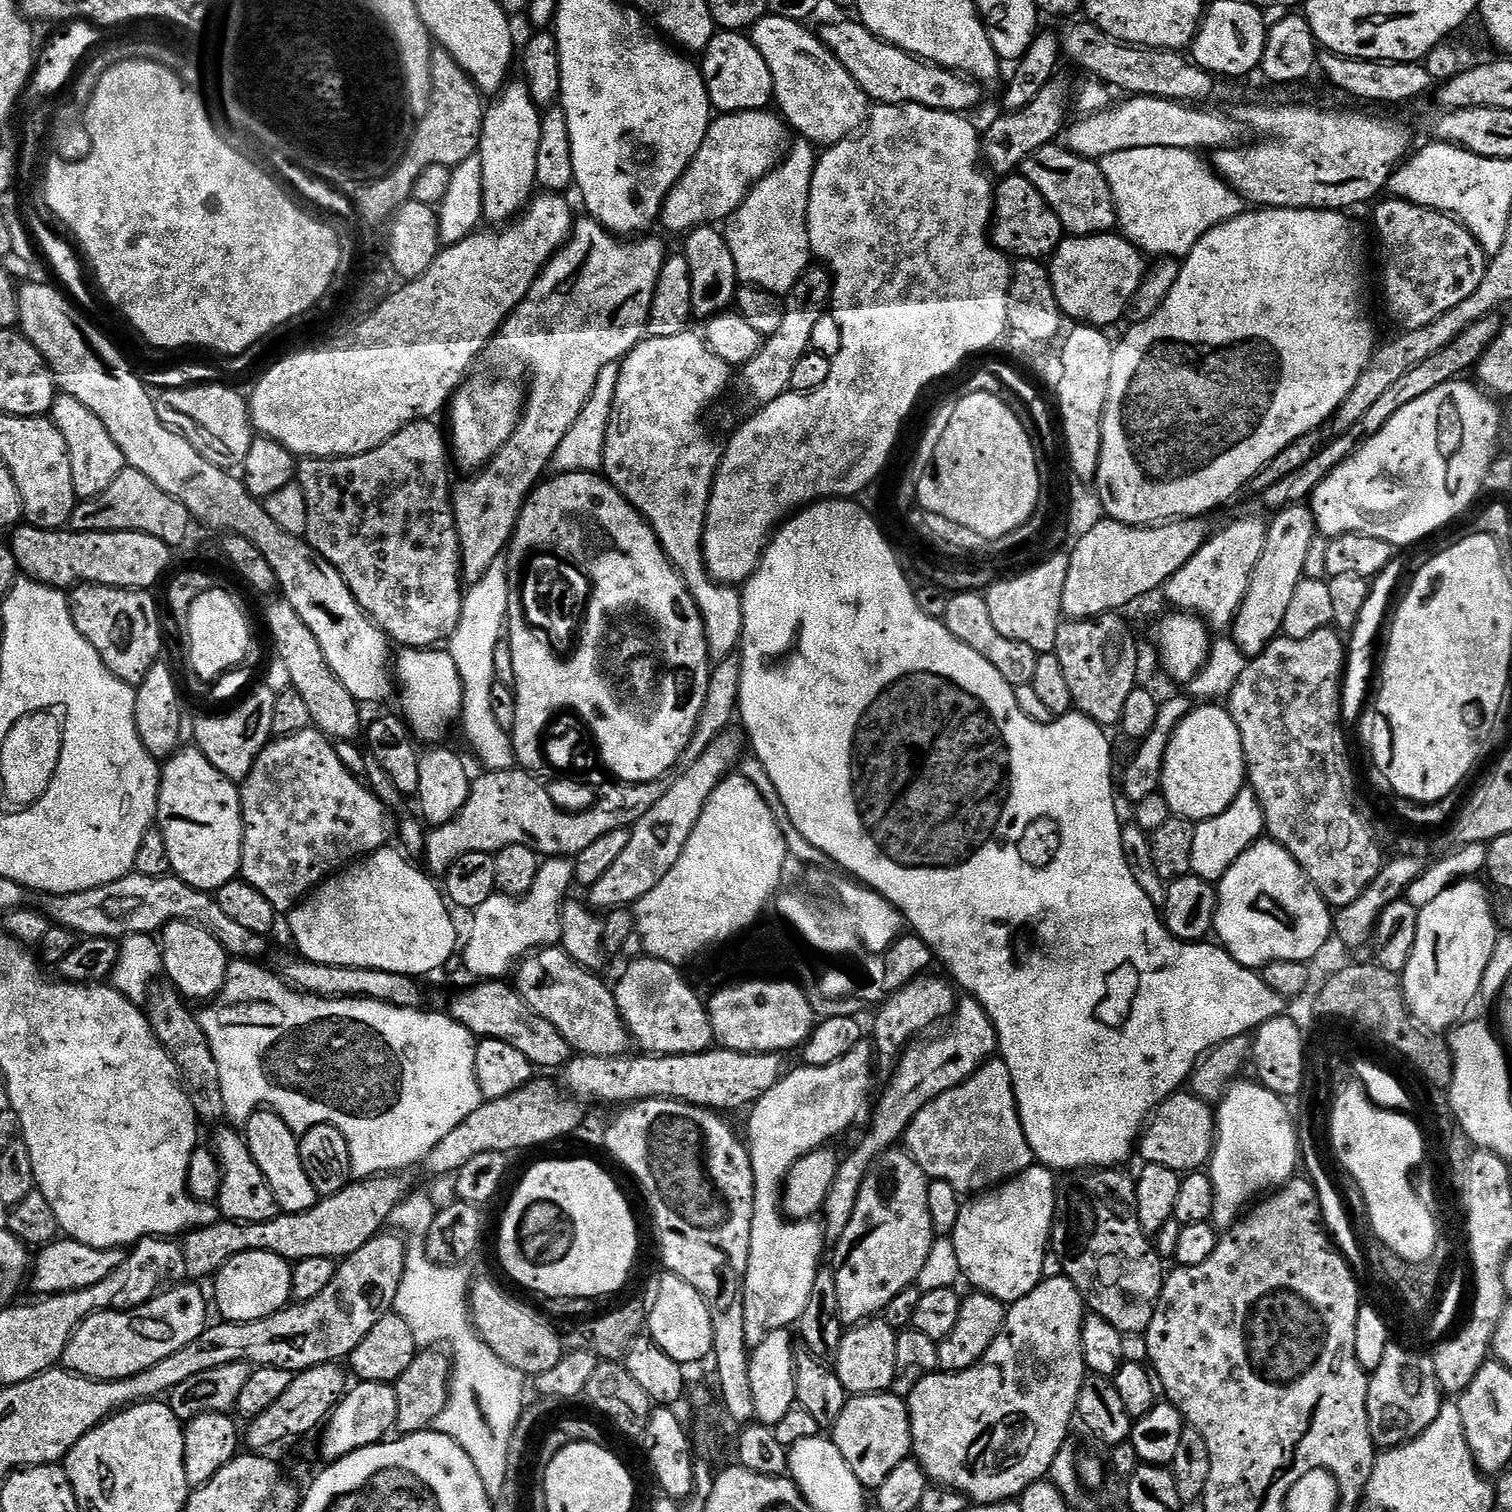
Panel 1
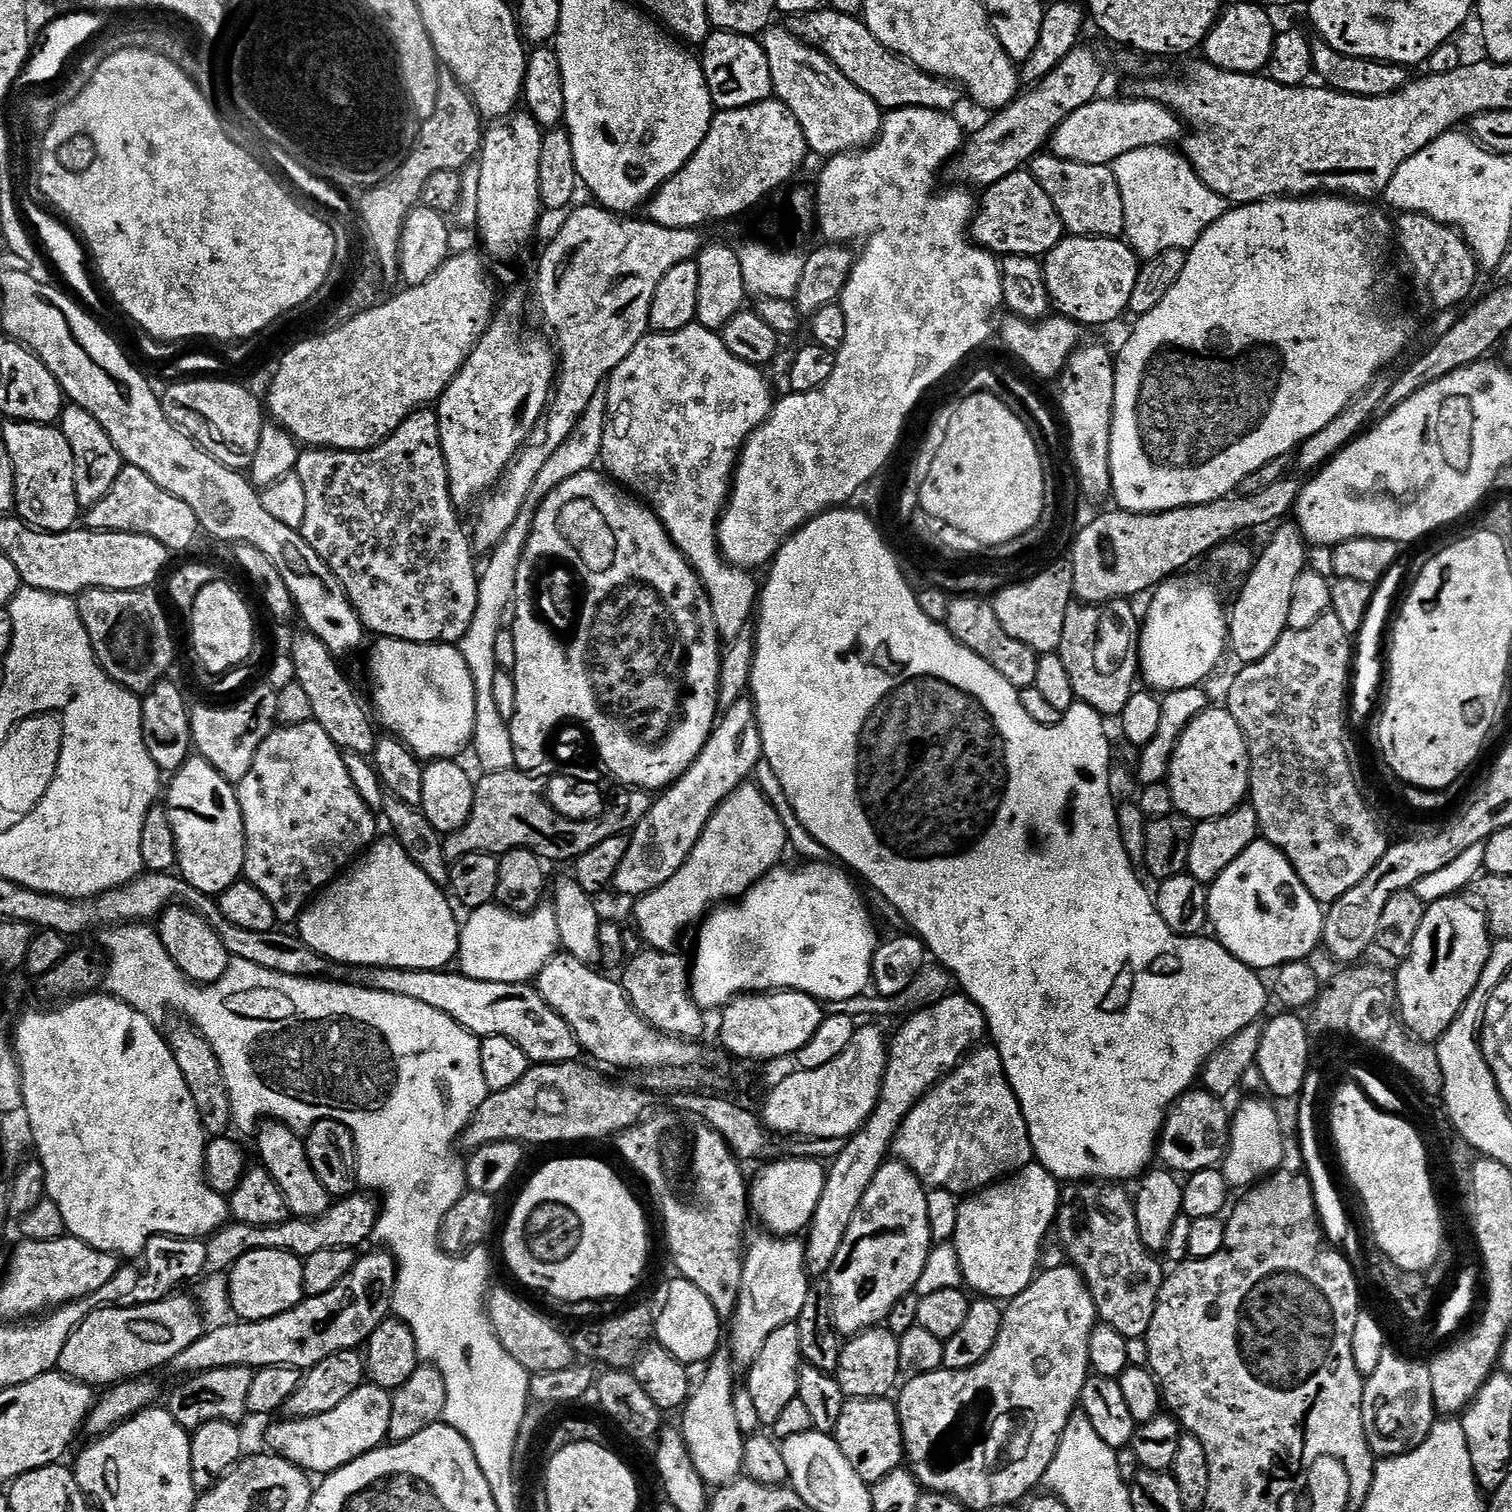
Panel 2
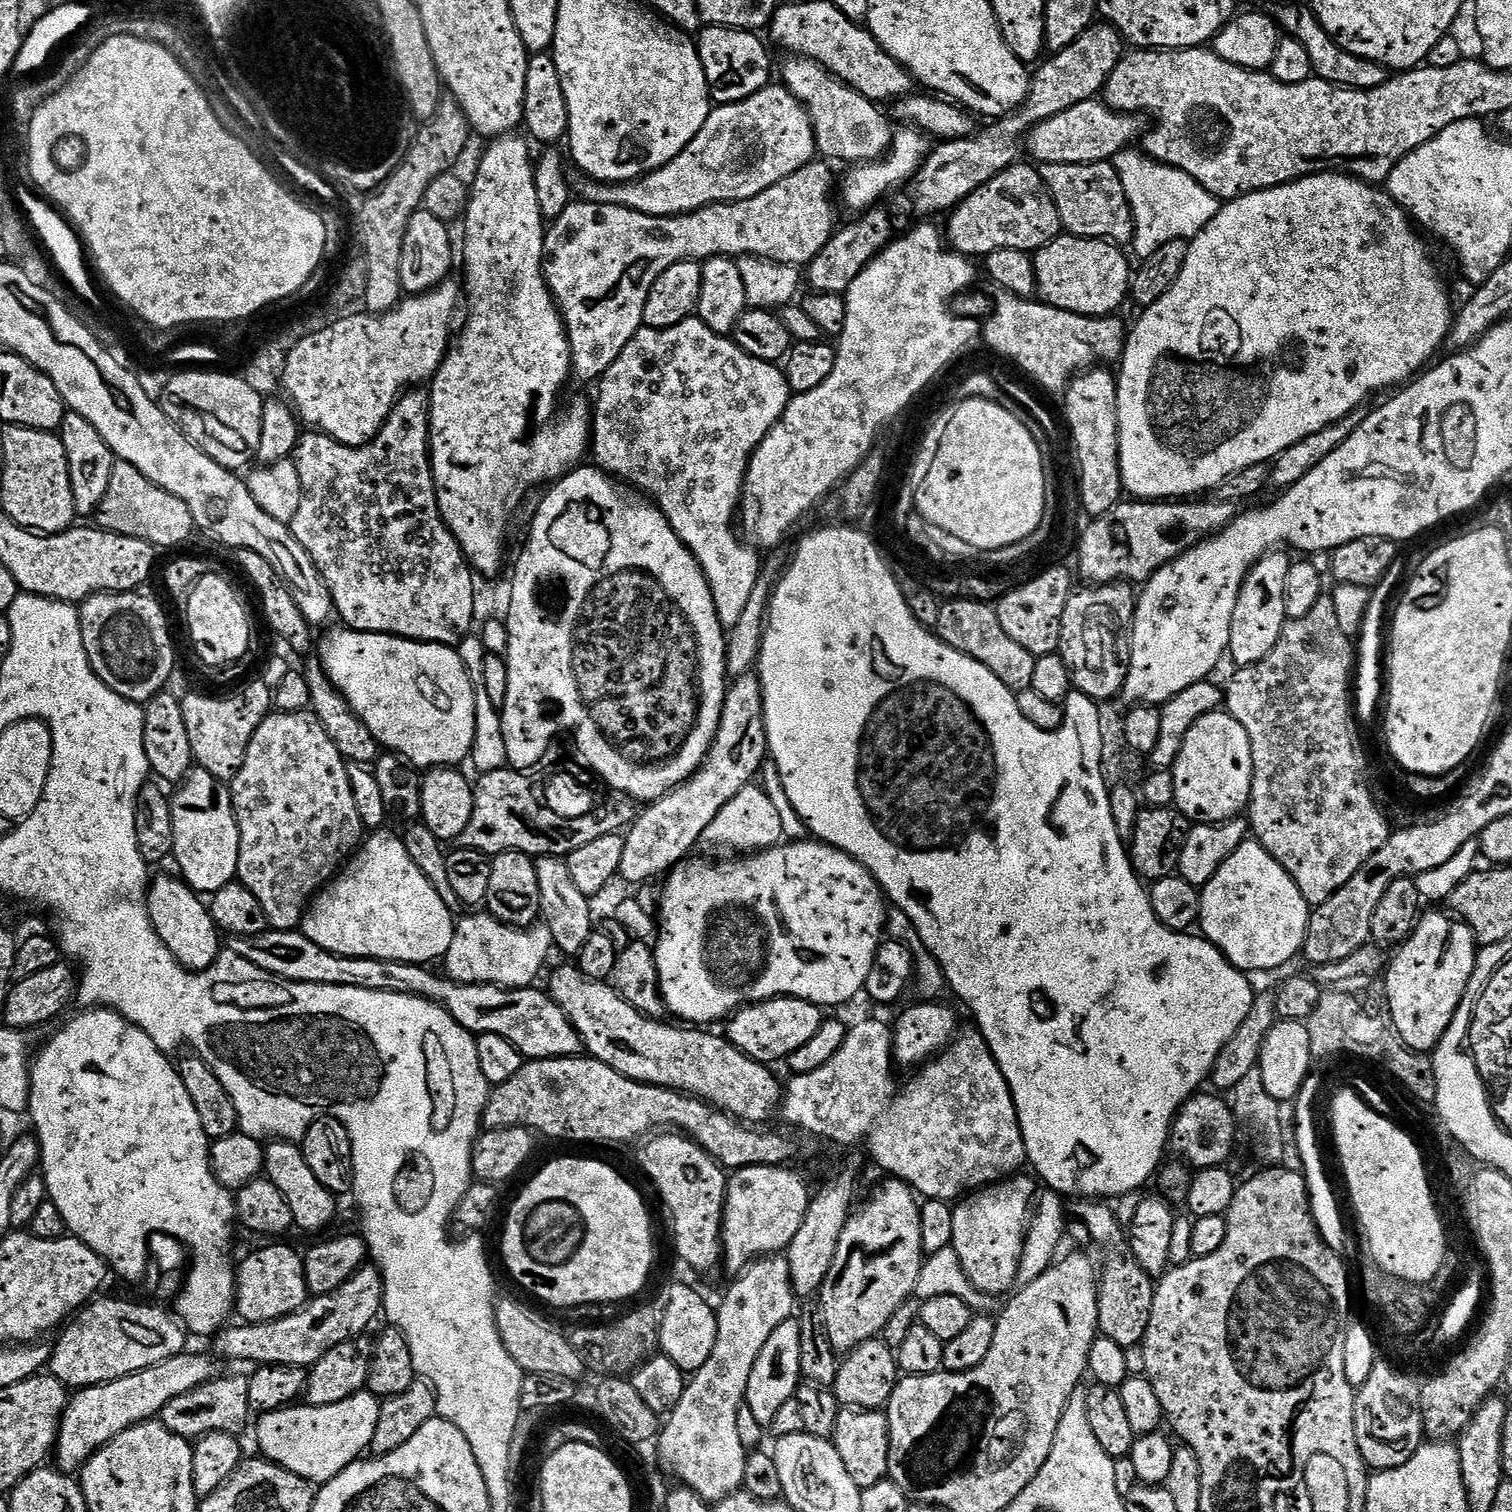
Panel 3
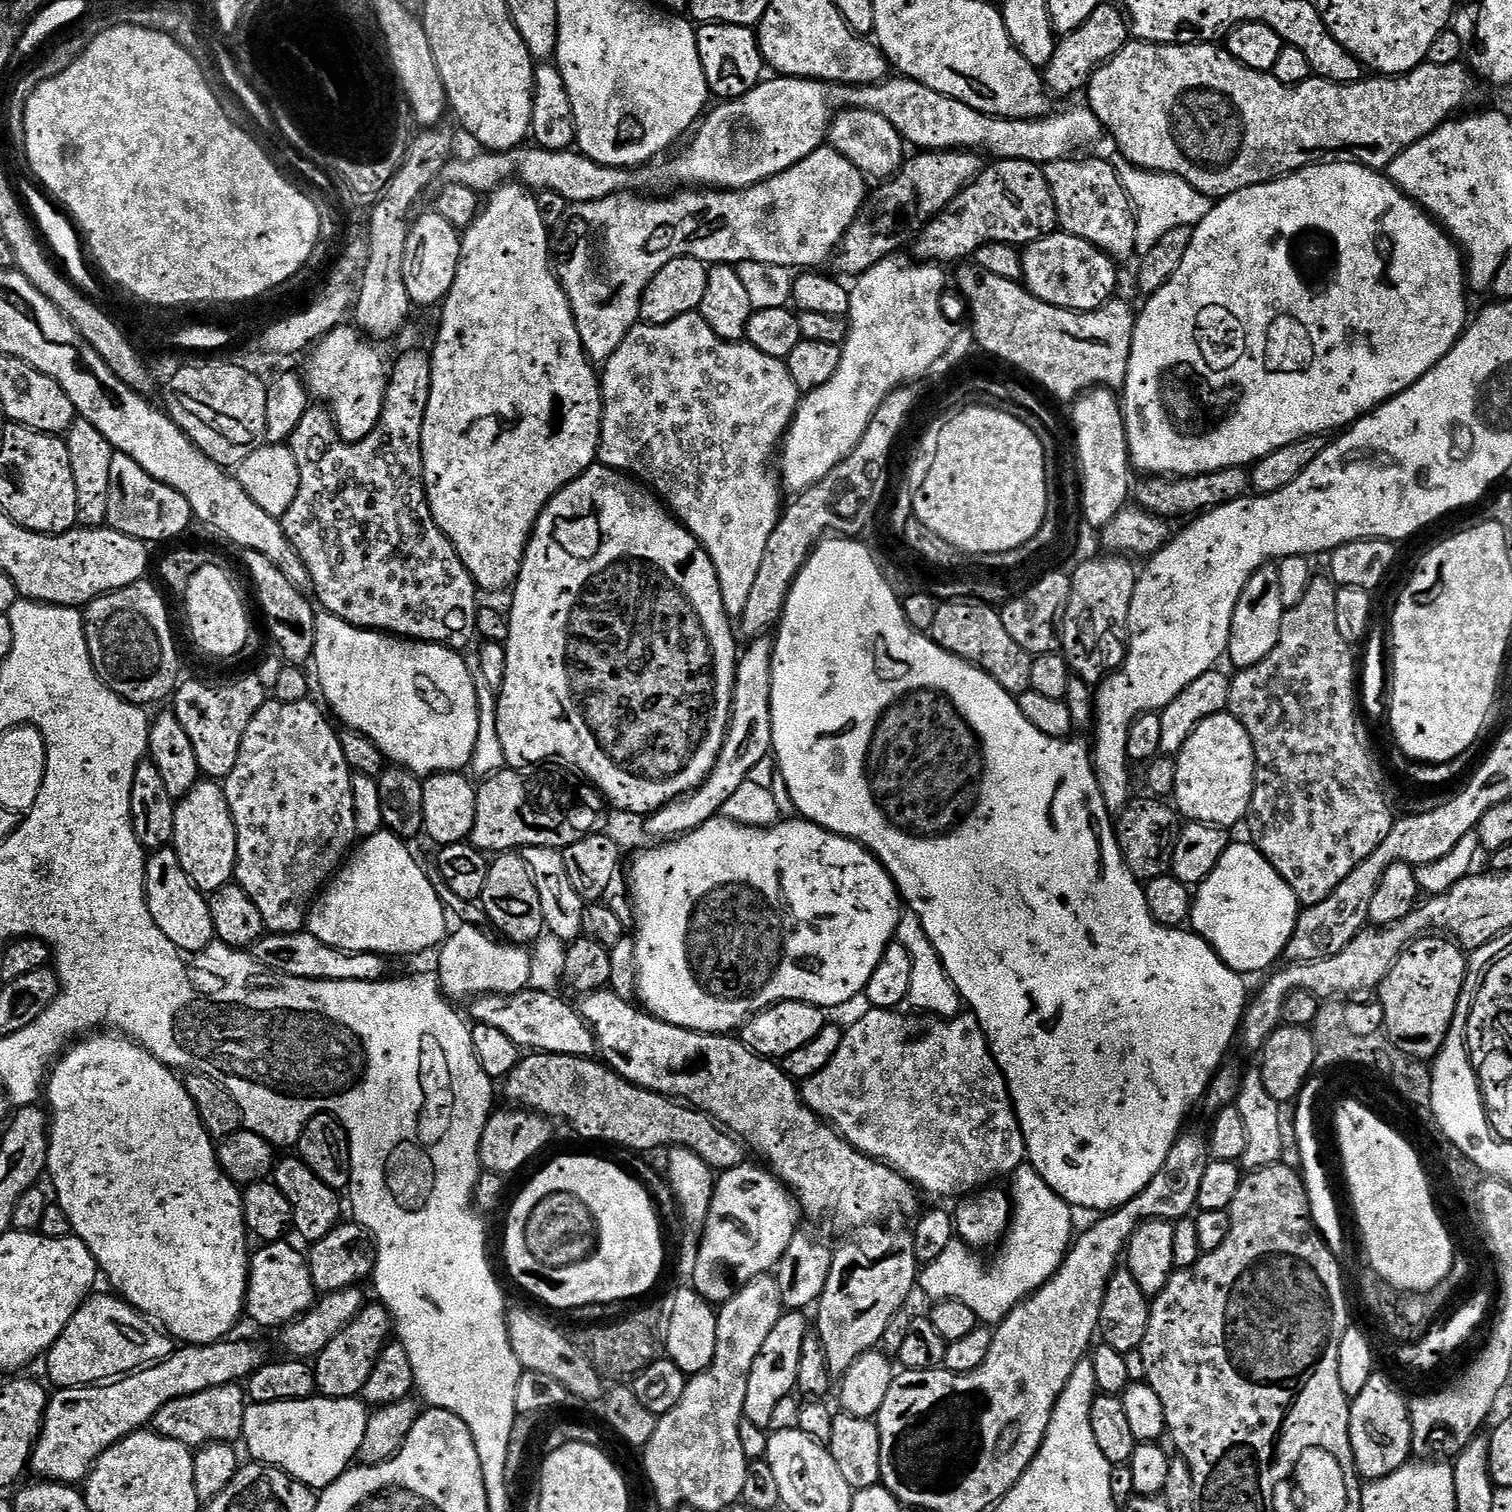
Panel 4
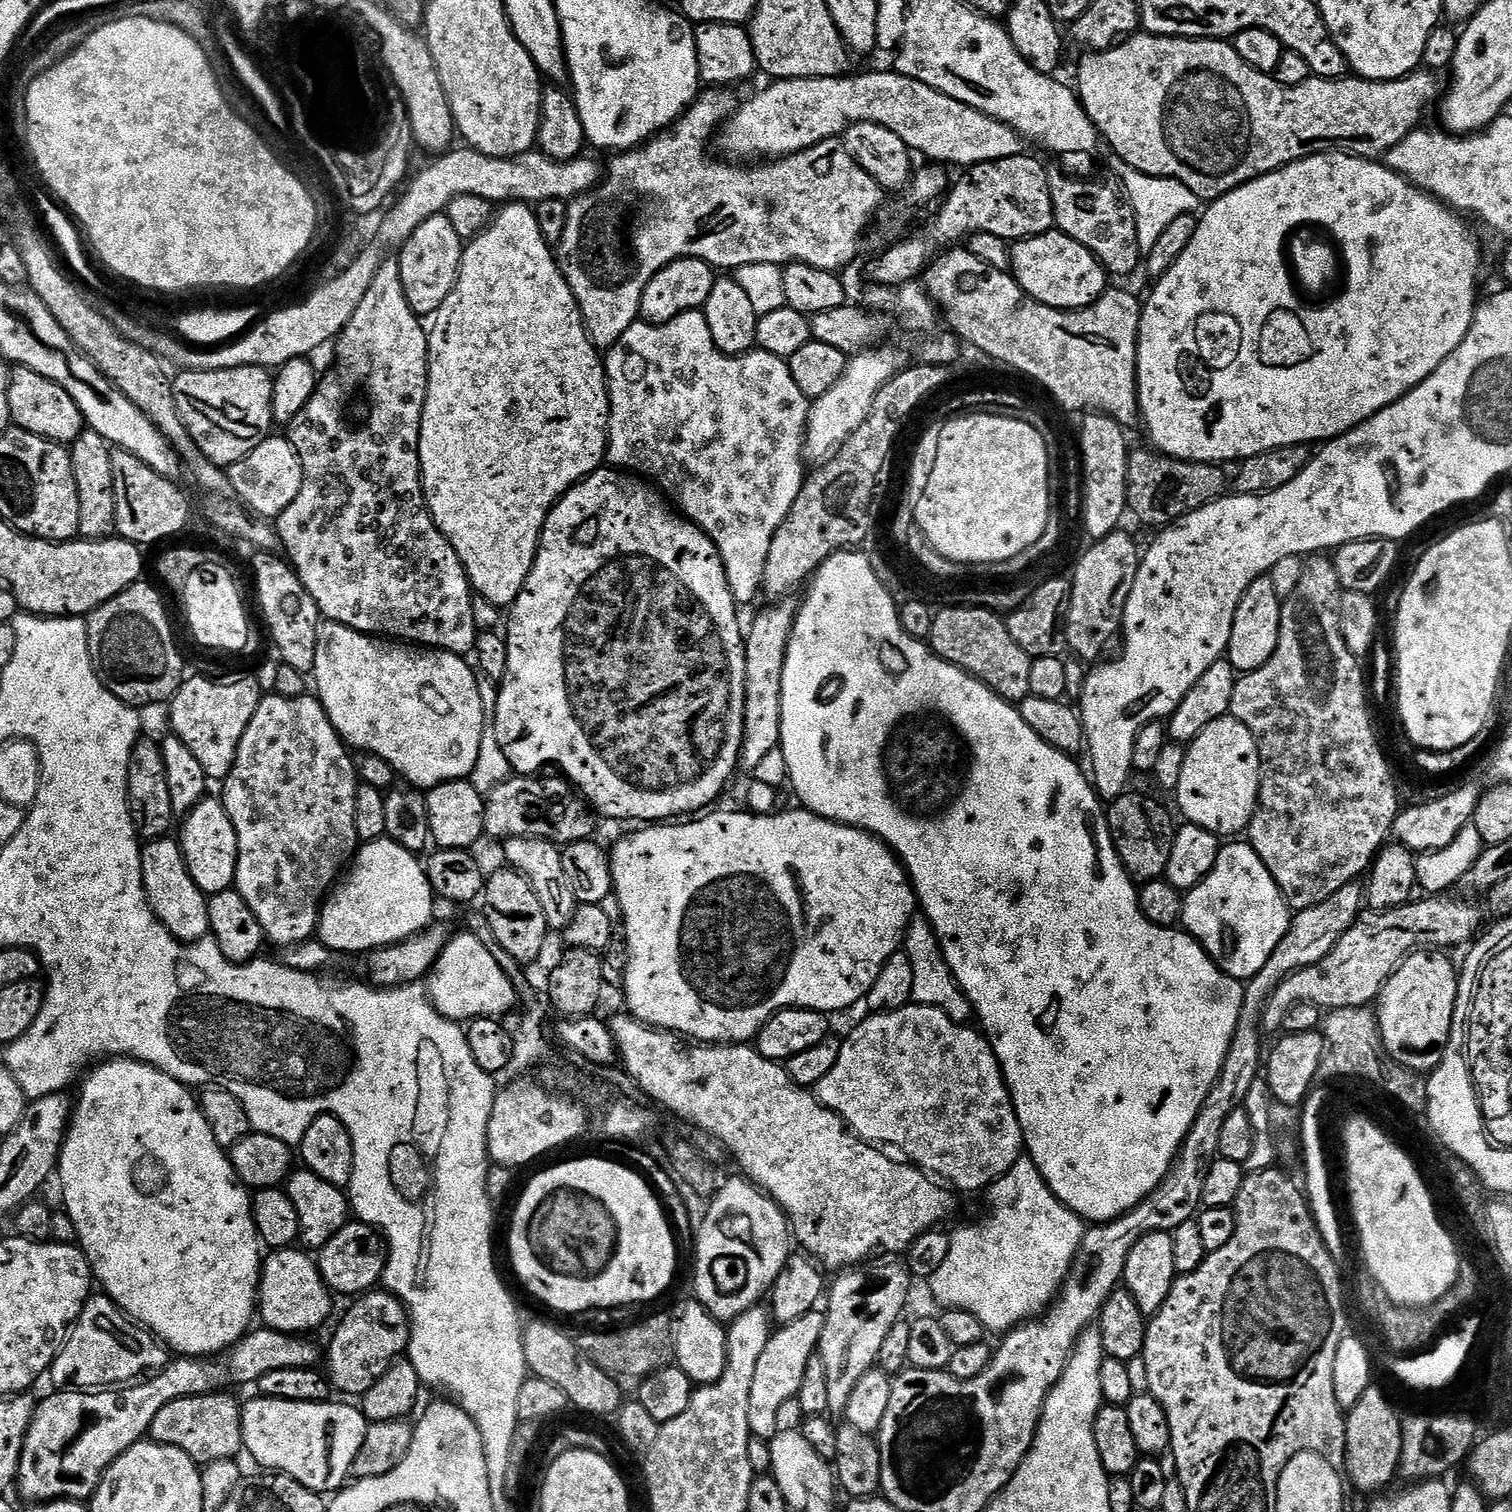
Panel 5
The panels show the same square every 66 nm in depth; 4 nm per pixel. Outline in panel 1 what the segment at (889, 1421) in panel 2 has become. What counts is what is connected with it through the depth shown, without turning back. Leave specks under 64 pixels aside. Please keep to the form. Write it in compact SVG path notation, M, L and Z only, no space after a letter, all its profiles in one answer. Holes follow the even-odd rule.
M887 1391L852 1396L830 1429L830 1439L865 1490L879 1488L900 1463L909 1459L912 1450L908 1405L903 1395L892 1395L891 1391Z

